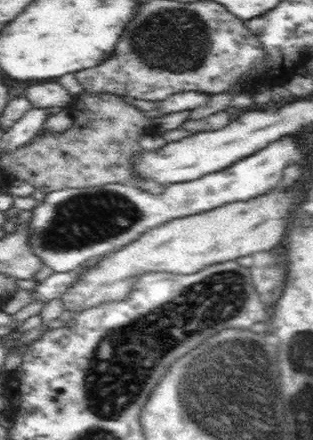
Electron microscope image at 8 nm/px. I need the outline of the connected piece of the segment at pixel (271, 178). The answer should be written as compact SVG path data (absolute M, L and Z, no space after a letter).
M283 137L234 162L227 169L195 180L163 185L160 193L138 188L132 182L52 190L51 193L44 194L41 202L29 210L31 216L24 225L27 229L28 246L53 273L78 271L89 260L115 252L133 242L146 230L165 222L201 214L233 202L249 202L257 196L267 194L280 184L285 162L293 158L293 140L285 140Z

